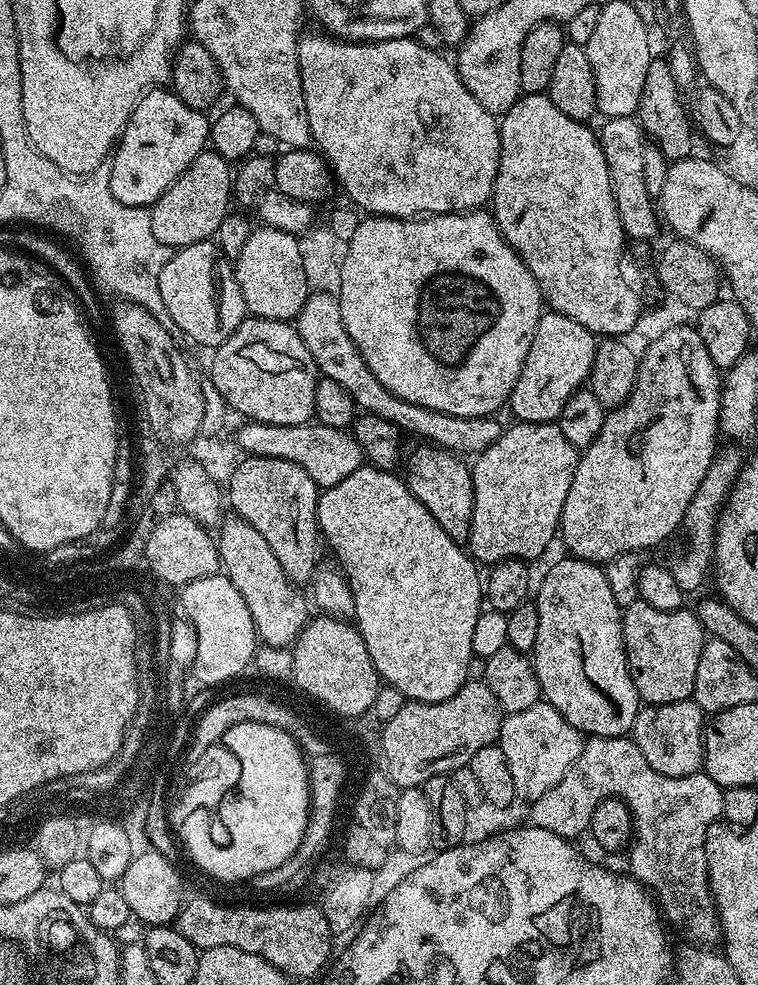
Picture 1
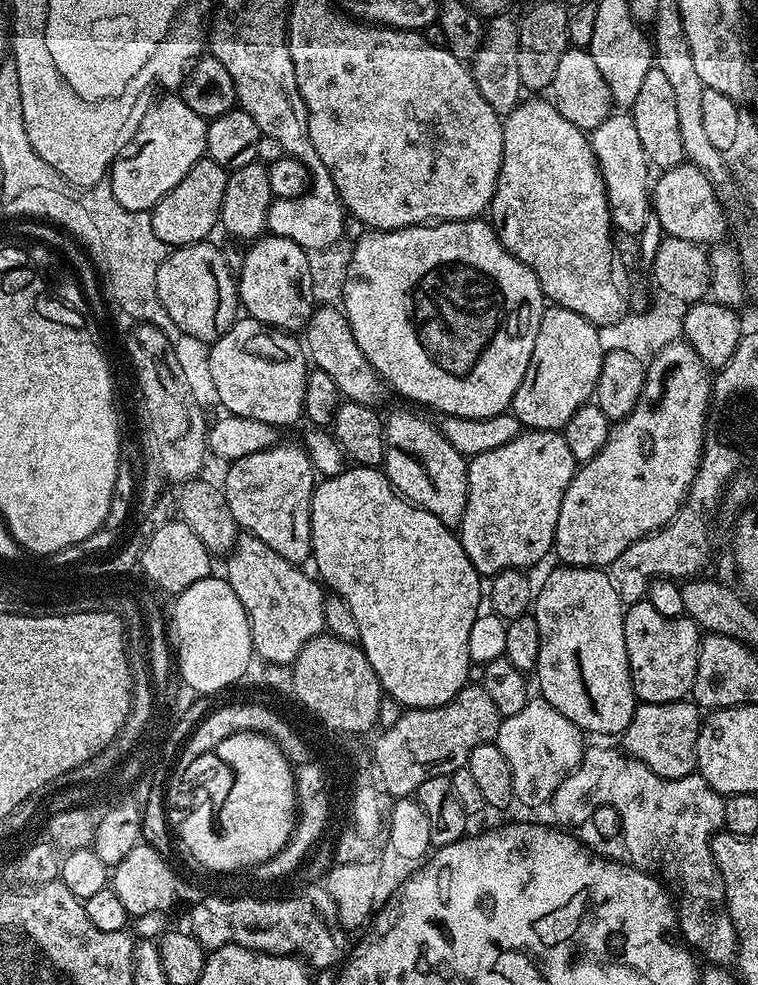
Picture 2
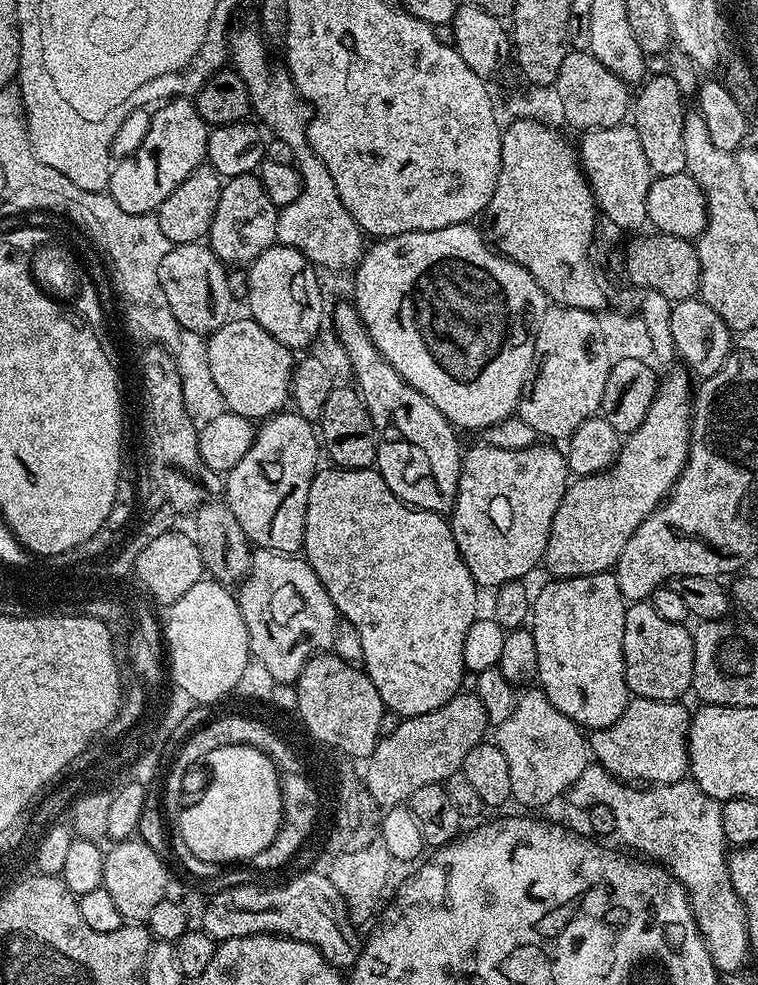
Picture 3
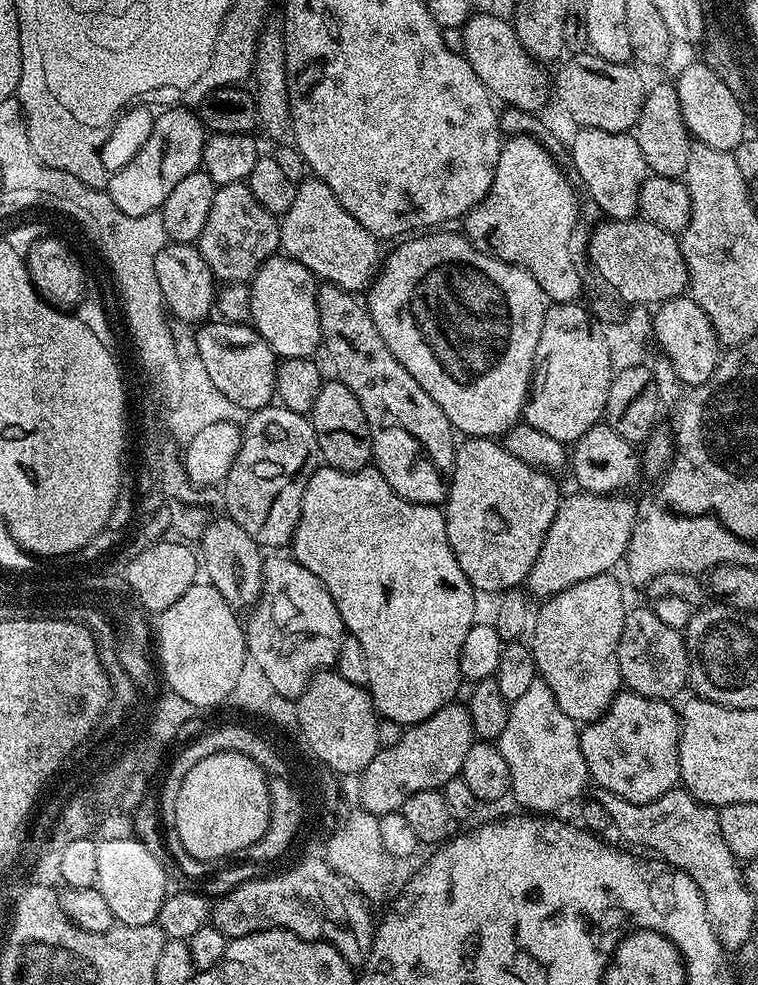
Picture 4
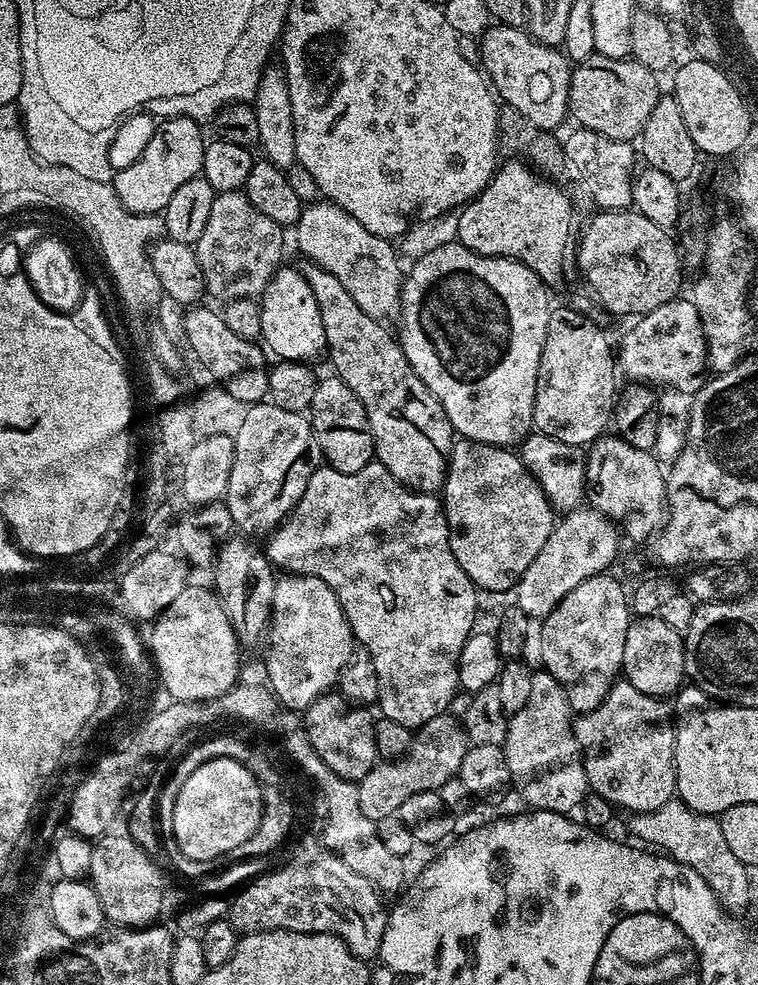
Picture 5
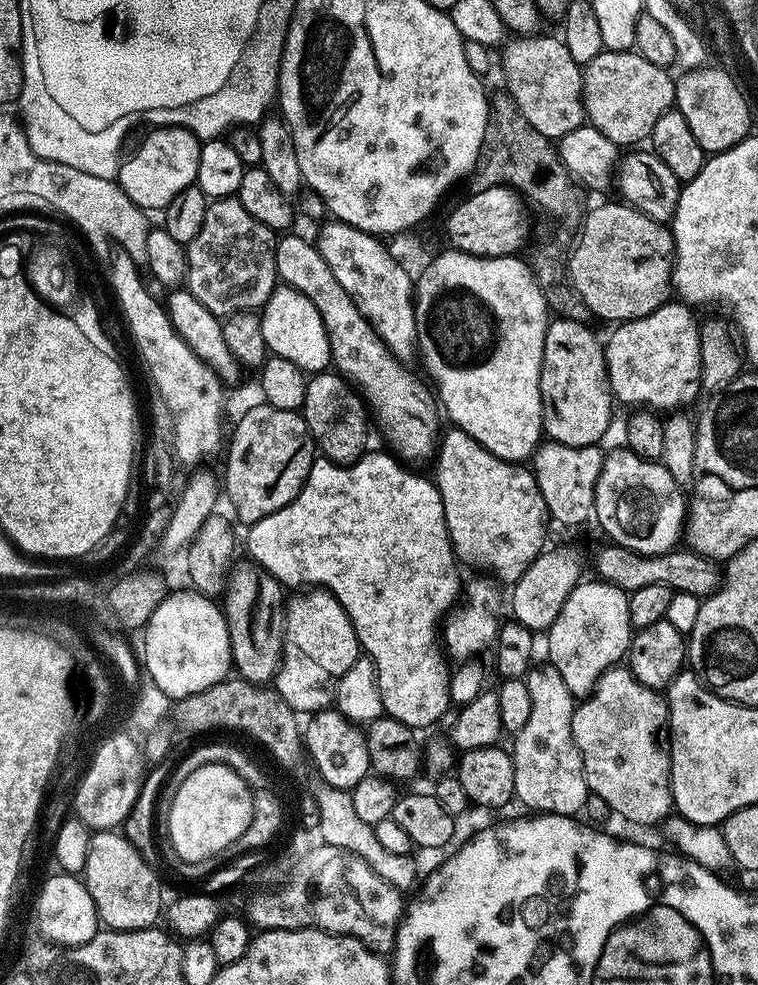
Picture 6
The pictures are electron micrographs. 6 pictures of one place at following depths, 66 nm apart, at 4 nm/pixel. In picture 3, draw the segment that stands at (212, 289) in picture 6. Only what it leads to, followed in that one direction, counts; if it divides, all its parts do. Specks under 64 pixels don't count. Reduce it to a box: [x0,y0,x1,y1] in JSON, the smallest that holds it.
[206,175,277,266]

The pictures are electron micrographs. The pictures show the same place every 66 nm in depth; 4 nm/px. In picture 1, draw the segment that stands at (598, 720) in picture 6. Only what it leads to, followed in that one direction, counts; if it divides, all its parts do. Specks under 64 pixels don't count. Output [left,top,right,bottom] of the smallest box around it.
[630,700,706,778]

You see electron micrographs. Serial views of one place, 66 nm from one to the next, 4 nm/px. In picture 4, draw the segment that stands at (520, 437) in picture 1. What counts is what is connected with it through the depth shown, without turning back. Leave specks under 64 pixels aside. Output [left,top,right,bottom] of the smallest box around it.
[442,438,562,593]

